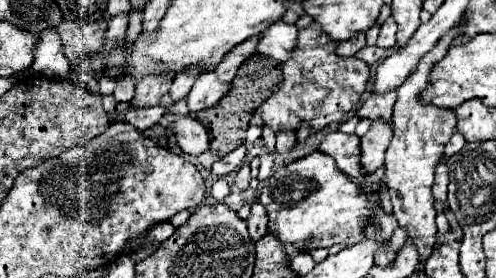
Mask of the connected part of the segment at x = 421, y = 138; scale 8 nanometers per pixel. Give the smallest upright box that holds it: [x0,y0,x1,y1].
[383,19,465,261]

